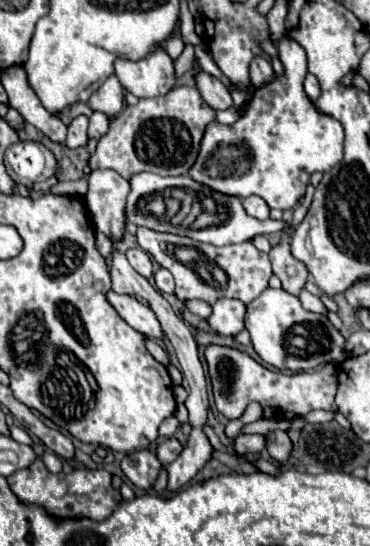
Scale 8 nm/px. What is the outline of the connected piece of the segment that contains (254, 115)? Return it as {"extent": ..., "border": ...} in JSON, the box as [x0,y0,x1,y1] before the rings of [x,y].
{"extent":[188,36,344,208],"border":[[[288,36],[280,40],[278,56],[284,66],[284,74],[272,76],[272,80],[260,88],[256,88],[250,100],[244,104],[240,118],[232,124],[218,124],[210,122],[204,130],[204,138],[200,142],[200,152],[188,176],[198,184],[204,184],[220,194],[248,198],[252,194],[260,196],[270,208],[292,208],[304,196],[308,180],[314,172],[328,172],[332,166],[340,164],[342,158],[342,142],[344,142],[344,128],[338,120],[328,114],[316,110],[312,100],[304,92],[304,76],[306,76],[306,54],[304,50],[292,42]]]}

